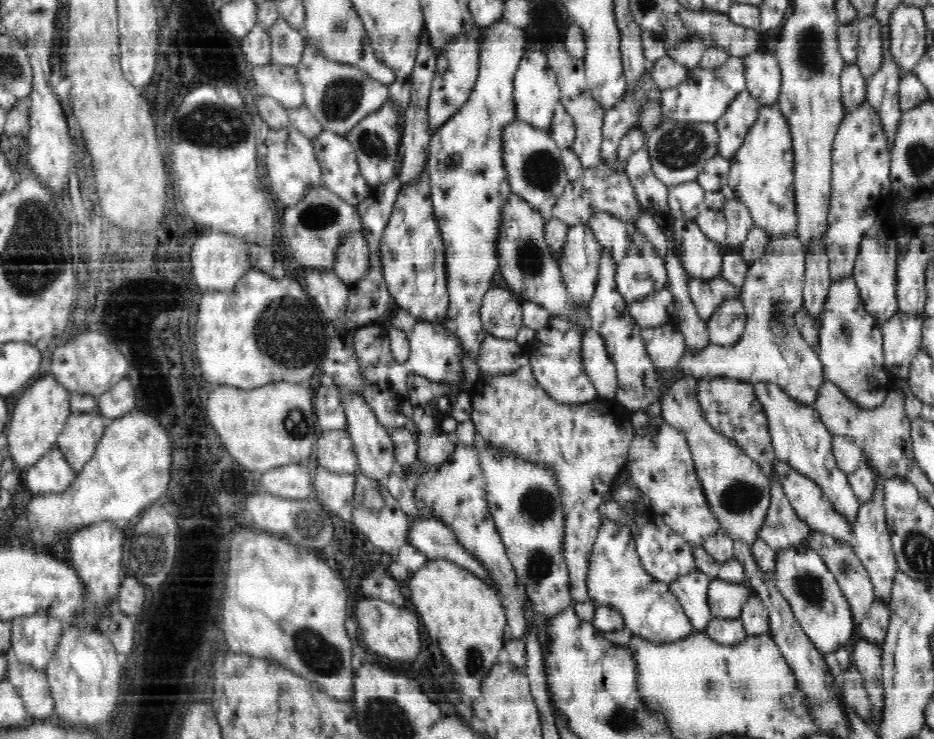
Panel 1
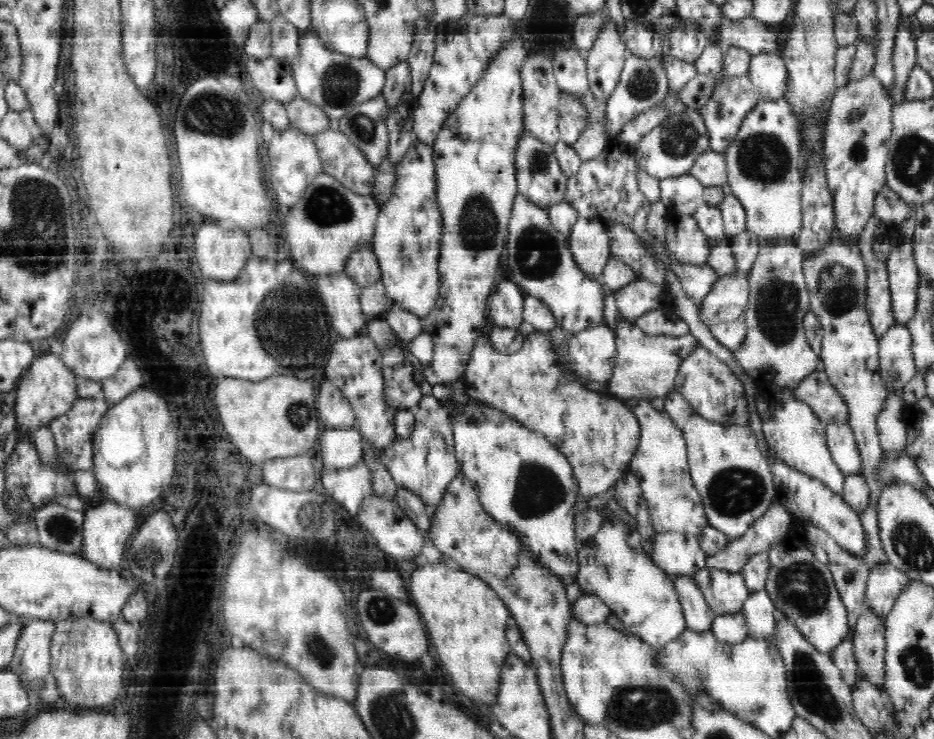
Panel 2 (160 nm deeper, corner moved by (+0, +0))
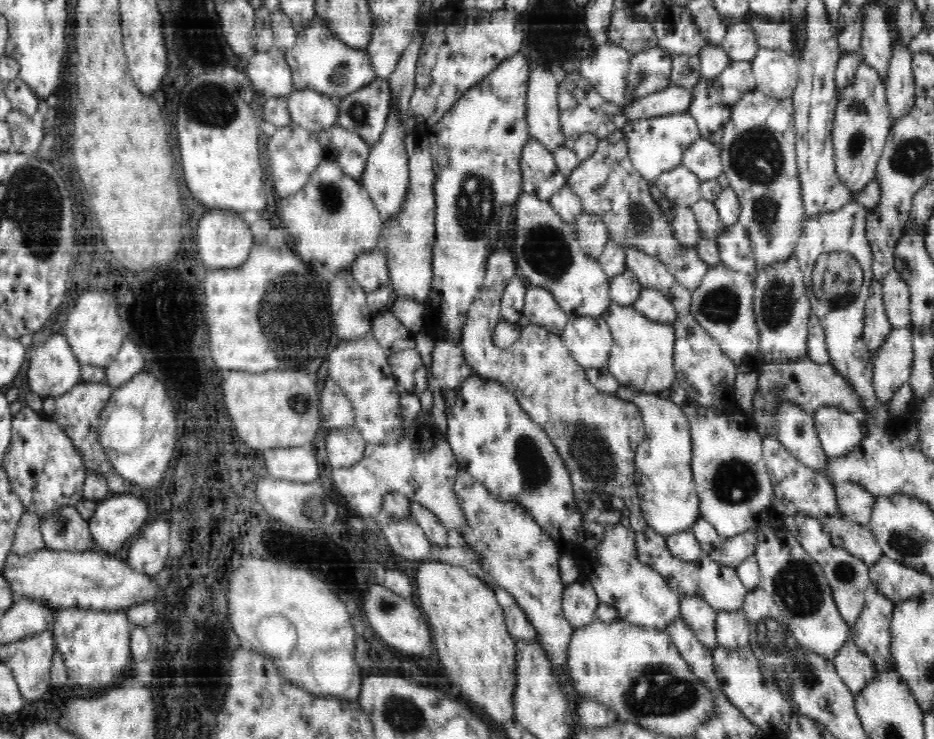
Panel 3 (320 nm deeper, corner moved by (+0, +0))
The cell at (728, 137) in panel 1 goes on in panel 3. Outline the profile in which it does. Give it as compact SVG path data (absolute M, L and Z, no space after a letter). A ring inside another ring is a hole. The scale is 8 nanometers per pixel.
M729 61L724 70L714 79L701 78L691 89L693 98L688 107L689 113L695 118L702 138L719 143L723 128L730 118L732 107L742 94L751 93L756 89L756 80L750 61Z

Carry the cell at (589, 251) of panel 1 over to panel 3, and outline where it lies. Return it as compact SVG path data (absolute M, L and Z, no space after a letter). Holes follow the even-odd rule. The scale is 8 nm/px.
M582 212L576 217L575 235L580 248L586 255L597 258L610 240L603 220L592 213Z

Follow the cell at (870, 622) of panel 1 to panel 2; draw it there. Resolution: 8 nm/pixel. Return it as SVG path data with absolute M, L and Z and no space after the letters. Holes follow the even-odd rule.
M892 564L870 569L867 582L867 605L876 617L884 620L892 610L896 598L910 577L898 571Z

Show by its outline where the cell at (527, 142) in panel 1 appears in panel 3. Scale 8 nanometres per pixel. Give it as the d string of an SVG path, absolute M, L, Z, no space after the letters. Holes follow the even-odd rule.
M530 138L521 151L520 170L524 193L549 201L567 183L567 177L556 166L552 151L538 139Z

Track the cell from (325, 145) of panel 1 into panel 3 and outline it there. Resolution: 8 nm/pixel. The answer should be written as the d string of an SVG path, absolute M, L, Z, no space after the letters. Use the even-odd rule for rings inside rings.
M338 124L316 133L324 159L336 161L342 172L360 182L368 160L368 143Z

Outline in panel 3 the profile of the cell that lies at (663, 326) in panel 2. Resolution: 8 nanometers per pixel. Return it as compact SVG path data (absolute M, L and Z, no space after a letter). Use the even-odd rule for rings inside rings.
M642 289L633 307L650 321L672 324L678 320L676 307L656 289Z

